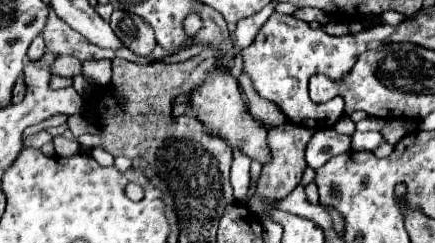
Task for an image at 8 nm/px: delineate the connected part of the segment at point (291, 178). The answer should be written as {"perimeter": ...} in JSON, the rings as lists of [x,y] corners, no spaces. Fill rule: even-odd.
{"perimeter":[[[285,123],[285,125],[277,125],[273,131],[269,131],[267,143],[269,143],[269,151],[271,151],[271,161],[267,161],[261,169],[259,181],[257,181],[257,189],[255,195],[249,201],[249,207],[253,211],[267,211],[273,209],[275,201],[287,197],[299,183],[303,177],[303,171],[307,167],[307,163],[303,161],[303,149],[305,143],[311,139],[311,129],[307,127],[297,127],[293,123]]]}

